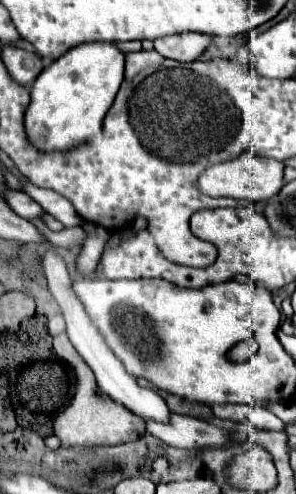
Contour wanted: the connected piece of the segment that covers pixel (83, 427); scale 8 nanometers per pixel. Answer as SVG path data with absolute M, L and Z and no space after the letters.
M59 336L57 340L53 340L53 348L55 354L65 360L73 372L75 372L75 394L69 402L69 406L57 414L57 418L53 420L53 434L61 440L61 448L73 448L73 446L117 446L117 444L125 444L125 442L133 442L139 436L145 434L143 422L133 416L125 406L113 402L109 396L103 396L97 392L97 384L93 380L93 372L89 370L89 366L81 360L81 356L77 356L75 348L69 344L67 336Z

